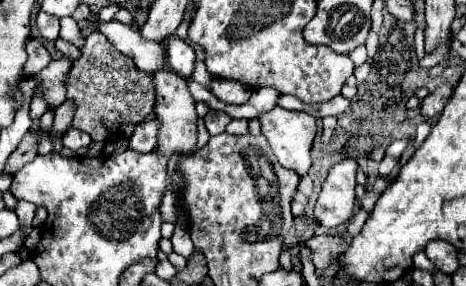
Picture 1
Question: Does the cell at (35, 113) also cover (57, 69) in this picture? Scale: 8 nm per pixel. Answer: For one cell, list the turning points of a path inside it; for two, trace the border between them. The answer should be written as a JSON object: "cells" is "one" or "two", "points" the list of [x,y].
{"cells":"two","points":[[37,88],[42,91],[45,102],[47,102],[49,106]]}

